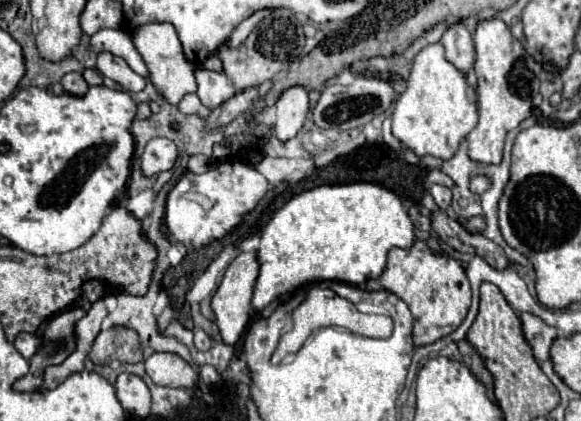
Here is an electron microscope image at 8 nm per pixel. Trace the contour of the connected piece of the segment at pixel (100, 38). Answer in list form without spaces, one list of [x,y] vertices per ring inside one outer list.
[[[102,29],[100,33],[94,33],[90,39],[90,47],[96,53],[108,51],[112,55],[122,57],[130,65],[130,68],[138,74],[142,74],[142,71],[148,71],[142,57],[136,51],[136,47],[132,45],[130,37],[122,29]]]

